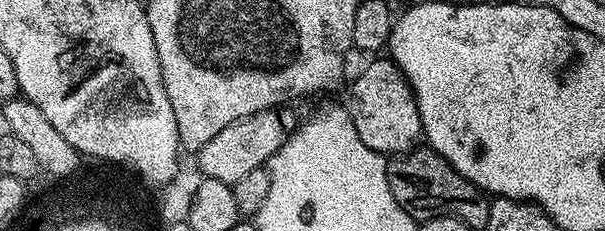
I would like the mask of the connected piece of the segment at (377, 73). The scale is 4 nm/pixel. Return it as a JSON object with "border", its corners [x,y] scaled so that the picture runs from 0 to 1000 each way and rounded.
{"border":[[[626,255],[608,260],[613,268],[588,325],[580,368],[580,407],[570,433],[570,463],[603,636],[617,636],[617,654],[635,671],[673,662],[688,641],[699,593],[693,450],[653,268],[645,255],[620,260]]]}

